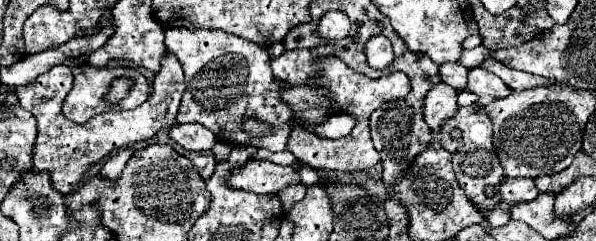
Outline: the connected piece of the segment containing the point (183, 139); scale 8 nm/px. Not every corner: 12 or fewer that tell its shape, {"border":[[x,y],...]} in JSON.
{"border":[[179,124],[169,136],[191,152],[211,150],[213,132],[199,124]]}

